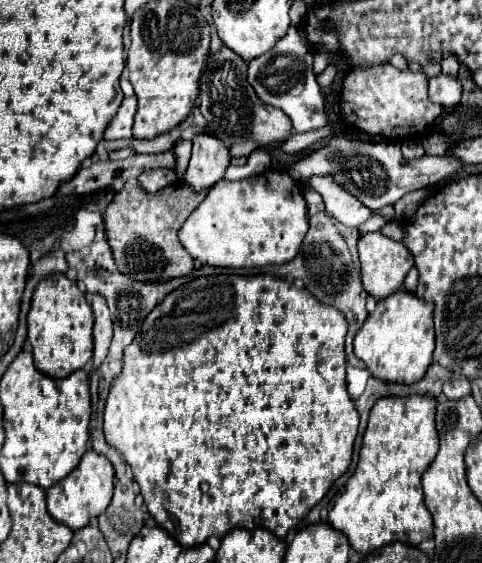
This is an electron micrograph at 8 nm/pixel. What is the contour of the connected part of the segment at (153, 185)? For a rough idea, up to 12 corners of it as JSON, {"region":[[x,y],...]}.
{"region":[[150,169],[138,177],[142,191],[158,193],[176,181],[172,169]]}

